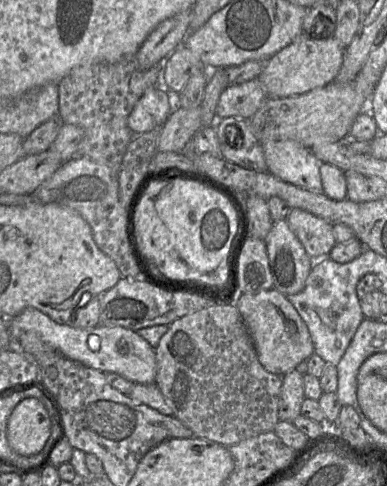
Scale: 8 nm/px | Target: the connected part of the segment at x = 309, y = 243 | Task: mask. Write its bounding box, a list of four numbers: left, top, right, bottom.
[286,208,336,258]

